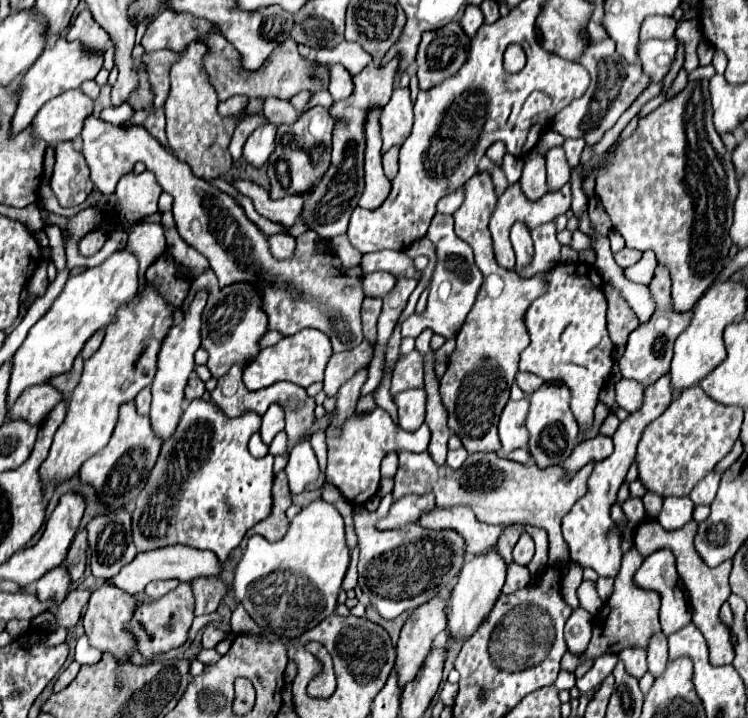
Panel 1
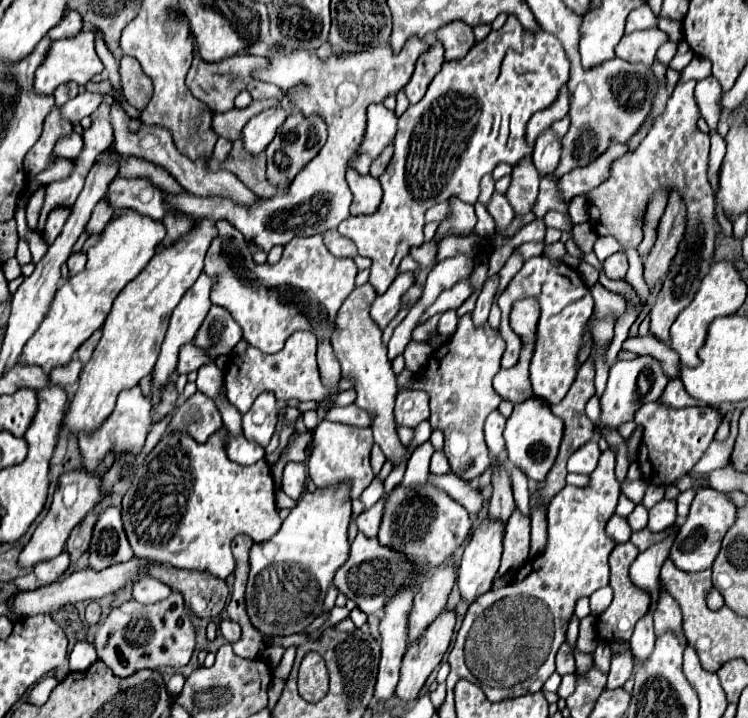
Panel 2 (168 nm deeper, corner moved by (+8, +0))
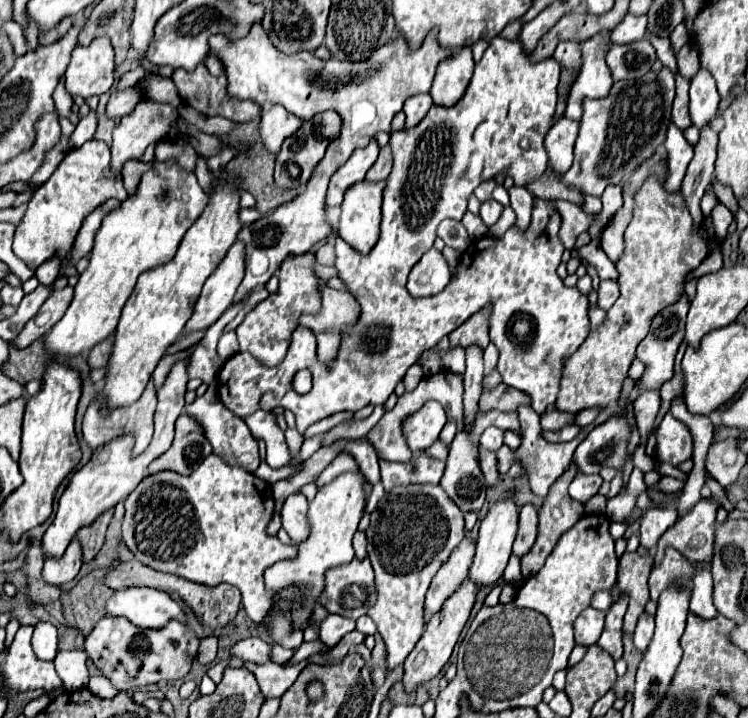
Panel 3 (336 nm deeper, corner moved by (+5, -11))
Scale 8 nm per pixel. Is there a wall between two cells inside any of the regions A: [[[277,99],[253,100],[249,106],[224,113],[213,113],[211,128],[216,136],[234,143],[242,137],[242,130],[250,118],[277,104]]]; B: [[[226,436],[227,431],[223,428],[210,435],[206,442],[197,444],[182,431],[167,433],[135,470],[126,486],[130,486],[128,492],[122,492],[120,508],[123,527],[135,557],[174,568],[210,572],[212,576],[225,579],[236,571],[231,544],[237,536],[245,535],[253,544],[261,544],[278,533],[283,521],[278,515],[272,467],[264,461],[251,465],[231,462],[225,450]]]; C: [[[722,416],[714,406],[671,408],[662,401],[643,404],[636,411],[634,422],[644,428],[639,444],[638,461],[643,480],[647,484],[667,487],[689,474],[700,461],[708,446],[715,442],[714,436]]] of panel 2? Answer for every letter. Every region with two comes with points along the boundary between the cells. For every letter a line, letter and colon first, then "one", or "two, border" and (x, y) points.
A: one
B: one
C: one

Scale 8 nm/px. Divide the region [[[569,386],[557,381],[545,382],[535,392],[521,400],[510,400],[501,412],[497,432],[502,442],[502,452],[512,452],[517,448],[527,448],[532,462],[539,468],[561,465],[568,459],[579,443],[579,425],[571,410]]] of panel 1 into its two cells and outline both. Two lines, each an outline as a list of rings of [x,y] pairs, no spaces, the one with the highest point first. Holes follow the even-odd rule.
[[[557,381],[542,383],[528,395],[529,411],[525,419],[525,428],[529,432],[527,450],[539,468],[563,464],[579,443],[579,425],[571,410],[571,396],[569,386]]]
[[[529,397],[521,400],[510,400],[501,412],[497,432],[502,442],[502,452],[512,452],[517,448],[527,448],[529,432],[525,428],[525,419],[528,417]]]

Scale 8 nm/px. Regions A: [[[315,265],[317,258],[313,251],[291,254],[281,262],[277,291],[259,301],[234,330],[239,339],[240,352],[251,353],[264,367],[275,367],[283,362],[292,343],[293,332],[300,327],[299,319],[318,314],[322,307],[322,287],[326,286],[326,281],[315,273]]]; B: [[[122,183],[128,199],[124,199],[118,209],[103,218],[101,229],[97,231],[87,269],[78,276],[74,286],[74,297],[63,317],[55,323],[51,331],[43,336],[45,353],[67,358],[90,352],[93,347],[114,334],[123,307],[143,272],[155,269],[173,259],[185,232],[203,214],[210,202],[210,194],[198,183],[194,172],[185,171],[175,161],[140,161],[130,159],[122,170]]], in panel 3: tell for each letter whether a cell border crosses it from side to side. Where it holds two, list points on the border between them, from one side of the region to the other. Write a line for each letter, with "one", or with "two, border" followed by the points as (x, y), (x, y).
A: one
B: two, border (156, 162), (140, 177), (136, 190), (128, 196)

